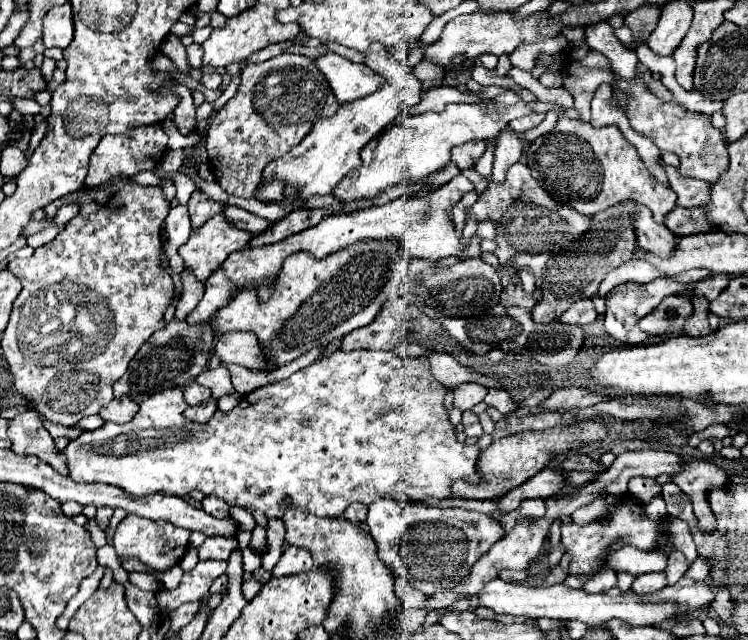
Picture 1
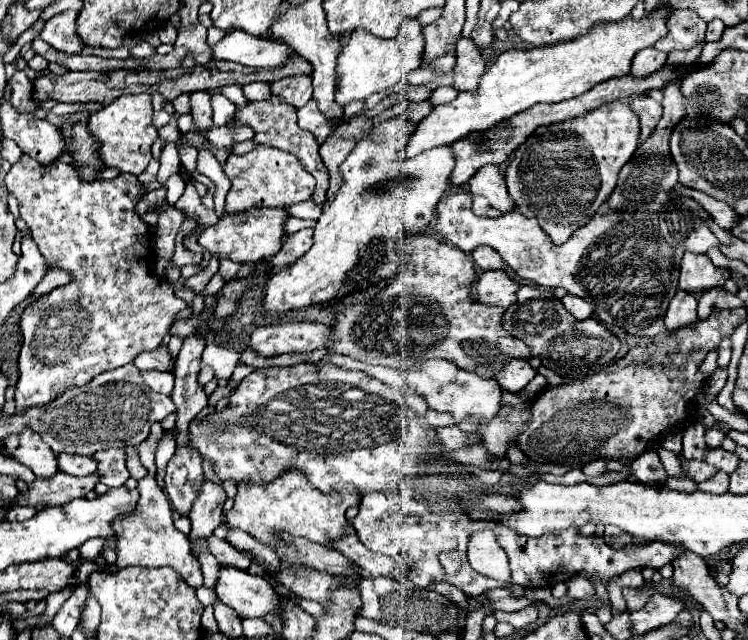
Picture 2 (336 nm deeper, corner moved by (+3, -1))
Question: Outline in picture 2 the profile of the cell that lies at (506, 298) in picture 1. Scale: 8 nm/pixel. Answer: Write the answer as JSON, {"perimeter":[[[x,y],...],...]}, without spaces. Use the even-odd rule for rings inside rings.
{"perimeter":[[[478,247],[474,253],[474,263],[480,269],[504,269],[504,261],[500,259],[500,255],[496,255],[496,251],[492,251],[490,247]]]}

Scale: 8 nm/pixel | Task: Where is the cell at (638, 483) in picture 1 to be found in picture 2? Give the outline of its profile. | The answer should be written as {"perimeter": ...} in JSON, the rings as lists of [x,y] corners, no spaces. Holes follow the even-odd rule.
{"perimeter":[[[668,477],[668,479],[664,481],[664,487],[666,487],[666,489],[672,489],[672,491],[682,491],[682,493],[692,493],[692,491],[696,489],[696,483],[694,483],[694,481],[690,481],[690,479],[684,479],[684,477],[680,477],[680,479],[674,479],[674,477]]]}

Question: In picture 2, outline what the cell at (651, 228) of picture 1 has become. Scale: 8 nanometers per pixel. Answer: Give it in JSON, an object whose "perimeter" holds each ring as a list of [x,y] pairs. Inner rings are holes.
{"perimeter":[[[686,251],[680,263],[680,289],[700,295],[712,287],[722,287],[730,277],[728,271],[714,267],[708,255],[696,255]]]}

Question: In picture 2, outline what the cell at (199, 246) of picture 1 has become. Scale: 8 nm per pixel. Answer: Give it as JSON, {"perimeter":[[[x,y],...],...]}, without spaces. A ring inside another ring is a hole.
{"perimeter":[[[252,207],[240,213],[224,213],[216,225],[212,225],[198,237],[198,245],[202,245],[210,255],[216,255],[218,259],[232,259],[236,263],[256,263],[262,257],[270,257],[280,251],[284,237],[282,223],[286,217],[286,209],[268,207]]]}

